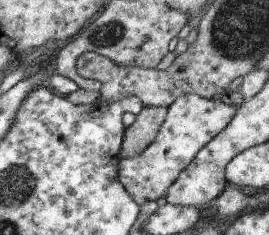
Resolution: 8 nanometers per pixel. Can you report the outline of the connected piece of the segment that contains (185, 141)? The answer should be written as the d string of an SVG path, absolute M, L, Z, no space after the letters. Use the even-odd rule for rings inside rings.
M194 94L179 96L168 107L166 120L160 127L156 140L134 158L120 157L120 184L140 207L148 200L160 201L182 170L193 162L194 157L208 142L228 126L236 112L234 106L228 106L222 100L205 99Z

